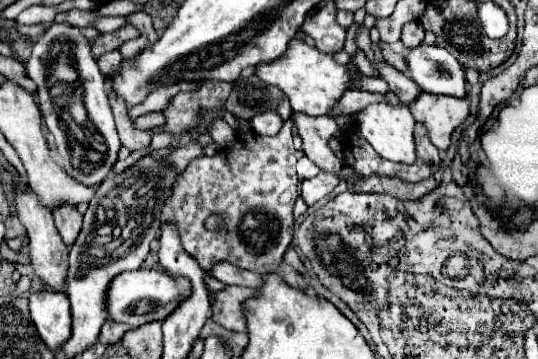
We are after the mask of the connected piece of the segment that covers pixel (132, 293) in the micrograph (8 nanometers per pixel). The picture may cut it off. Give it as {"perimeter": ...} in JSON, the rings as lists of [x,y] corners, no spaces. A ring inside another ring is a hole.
{"perimeter":[[[134,270],[122,272],[116,276],[108,290],[108,312],[116,322],[126,322],[132,328],[154,320],[166,320],[170,312],[178,308],[178,304],[190,294],[190,280],[172,276],[164,270]]]}

